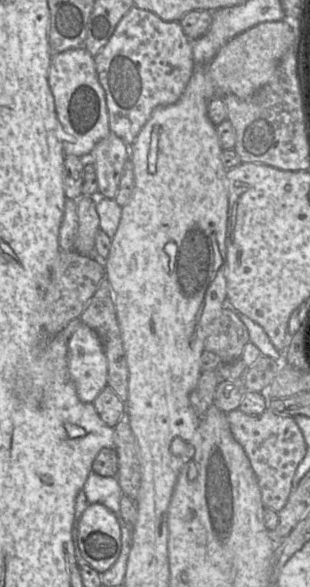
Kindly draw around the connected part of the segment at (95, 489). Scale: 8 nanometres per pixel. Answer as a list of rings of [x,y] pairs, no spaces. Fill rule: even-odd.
[[[92,471],[82,491],[89,504],[102,504],[114,514],[116,519],[122,517],[120,513],[122,491],[115,477],[103,477]]]

